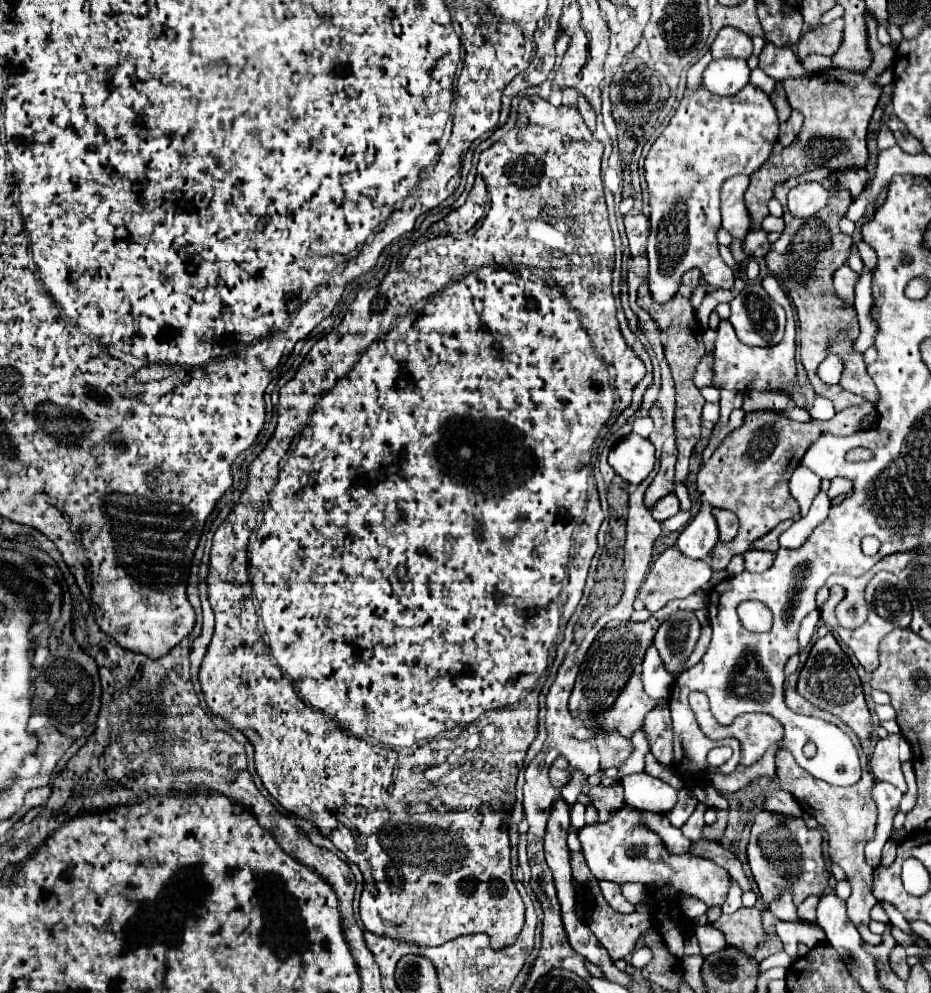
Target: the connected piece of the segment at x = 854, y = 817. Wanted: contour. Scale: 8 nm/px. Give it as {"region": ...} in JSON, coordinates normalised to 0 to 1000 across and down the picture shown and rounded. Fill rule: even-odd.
{"region":[[[845,694],[843,696],[843,708],[847,714],[860,718],[860,720],[873,720],[873,722],[880,722],[884,726],[890,726],[890,728],[897,728],[901,734],[905,734],[918,748],[921,756],[923,756],[923,762],[925,762],[925,772],[927,772],[927,782],[914,791],[914,793],[895,793],[890,789],[884,789],[882,784],[875,784],[873,780],[869,780],[863,772],[856,770],[851,759],[845,755],[837,755],[832,760],[832,769],[835,784],[837,784],[837,791],[839,795],[847,797],[854,807],[863,813],[863,817],[869,817],[878,829],[884,833],[886,841],[888,841],[888,847],[890,847],[890,863],[905,873],[908,881],[910,881],[910,887],[914,889],[914,901],[910,905],[910,923],[914,925],[916,932],[933,932],[936,930],[936,923],[933,923],[933,917],[938,915],[938,911],[942,909],[942,905],[938,903],[938,899],[933,897],[936,893],[936,877],[938,873],[933,873],[929,869],[929,863],[927,863],[927,855],[929,851],[933,849],[933,845],[938,845],[940,841],[940,833],[942,833],[942,813],[938,813],[938,807],[933,805],[933,797],[940,789],[936,776],[933,776],[933,770],[931,770],[931,762],[925,754],[925,748],[921,744],[921,740],[903,726],[899,724],[897,720],[890,720],[888,716],[882,716],[878,714],[875,710],[871,710],[865,702],[860,702],[854,694]]]}

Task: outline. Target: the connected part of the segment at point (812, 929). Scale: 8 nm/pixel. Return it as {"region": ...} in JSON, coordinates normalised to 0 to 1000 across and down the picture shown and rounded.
{"region":[[[837,927],[835,930],[835,942],[841,948],[841,956],[847,964],[856,964],[856,952],[865,950],[867,954],[875,954],[878,950],[886,948],[886,940],[882,934],[873,930],[845,930]]]}

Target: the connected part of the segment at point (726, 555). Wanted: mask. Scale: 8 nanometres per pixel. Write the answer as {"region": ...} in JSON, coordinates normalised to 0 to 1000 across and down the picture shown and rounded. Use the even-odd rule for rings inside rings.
{"region":[[[933,404],[910,410],[908,414],[897,416],[897,420],[890,424],[871,422],[867,426],[856,426],[852,422],[845,422],[837,414],[800,416],[798,428],[777,442],[777,446],[770,450],[770,454],[749,478],[749,492],[753,496],[753,505],[772,513],[783,513],[794,523],[792,541],[779,549],[768,551],[764,573],[779,573],[787,559],[800,557],[805,553],[805,547],[809,547],[809,543],[815,543],[839,525],[852,523],[858,517],[858,509],[850,501],[845,486],[869,448],[886,436],[910,440],[925,434],[925,424],[933,416],[938,416],[938,406]]]}

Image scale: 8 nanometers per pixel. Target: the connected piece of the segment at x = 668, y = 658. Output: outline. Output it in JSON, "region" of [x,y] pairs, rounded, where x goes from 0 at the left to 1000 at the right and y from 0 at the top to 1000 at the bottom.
{"region":[[[727,615],[708,631],[701,650],[706,652],[714,674],[723,682],[729,682],[731,674],[736,672],[751,644],[751,635],[753,629],[744,615]]]}

